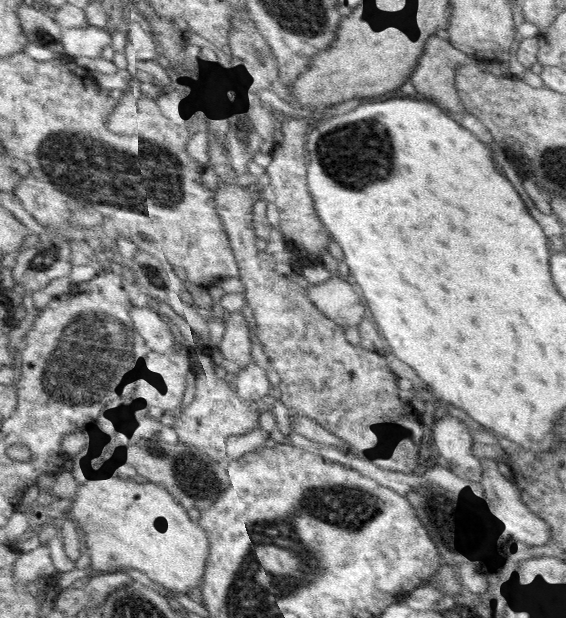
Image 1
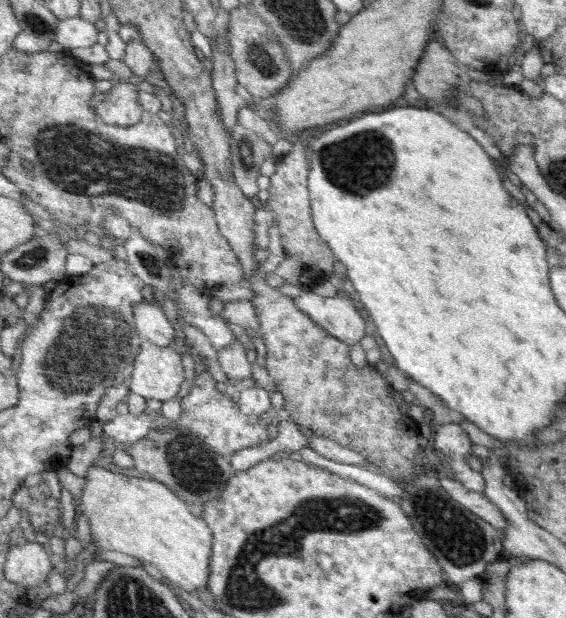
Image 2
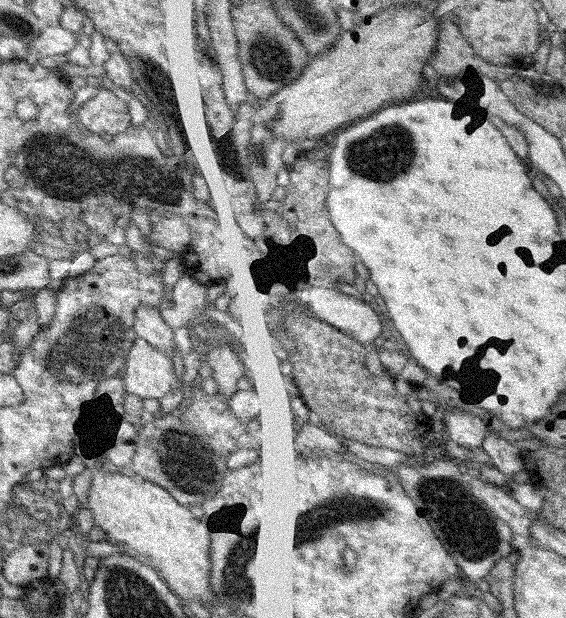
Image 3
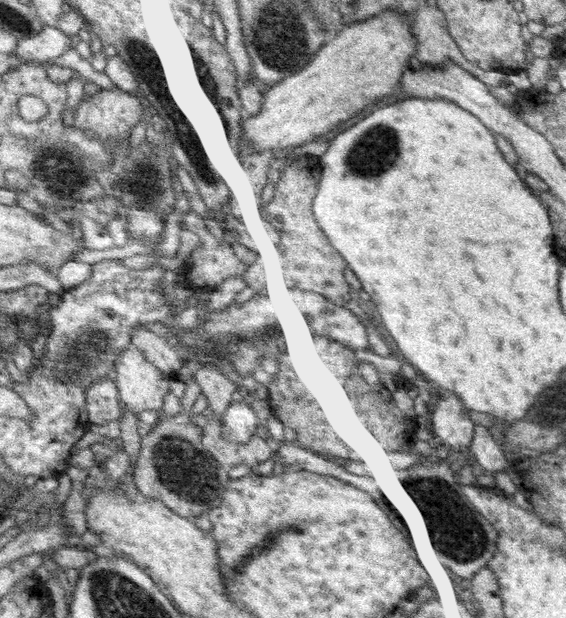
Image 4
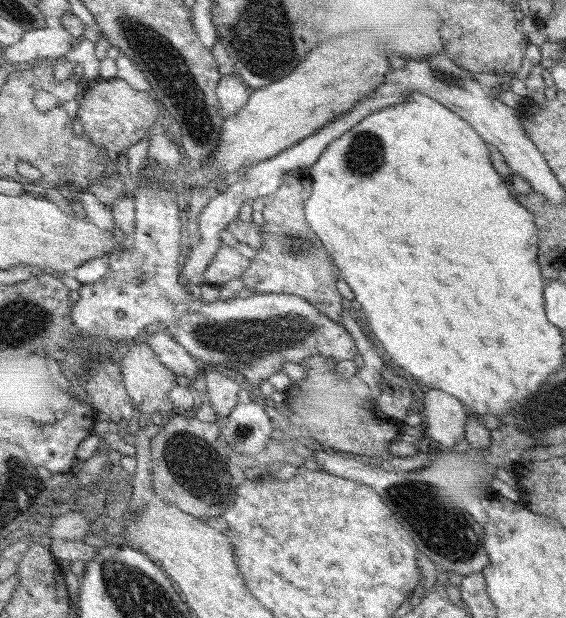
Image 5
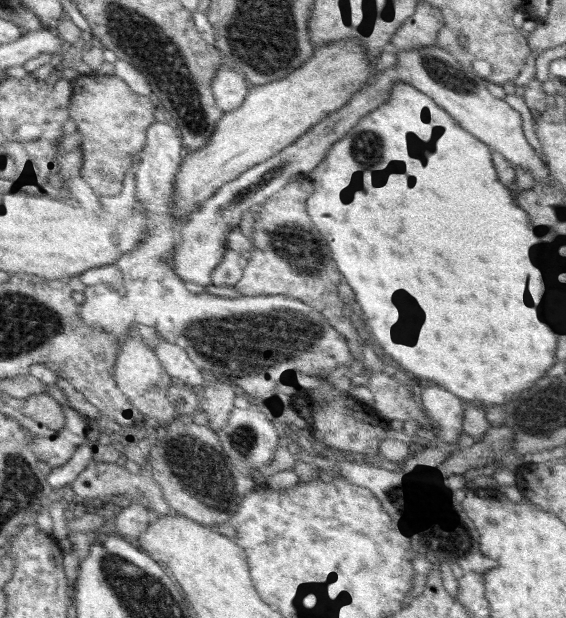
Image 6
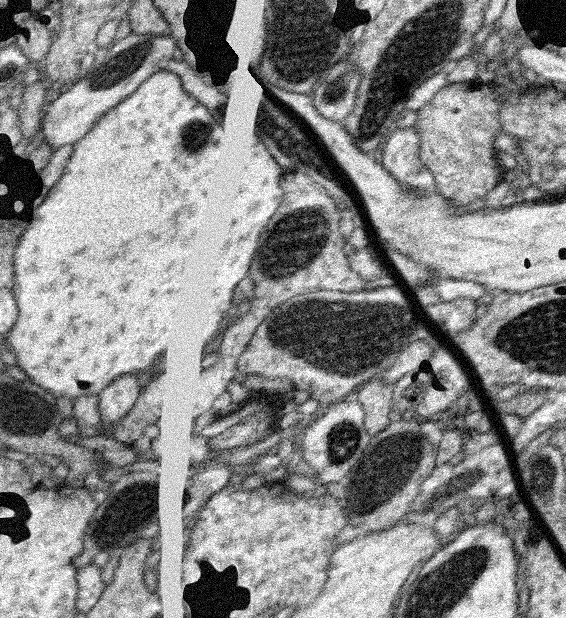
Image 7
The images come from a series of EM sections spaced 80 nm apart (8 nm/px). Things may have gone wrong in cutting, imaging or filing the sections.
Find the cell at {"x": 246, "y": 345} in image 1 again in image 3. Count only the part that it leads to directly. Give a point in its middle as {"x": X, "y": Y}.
{"x": 227, "y": 370}

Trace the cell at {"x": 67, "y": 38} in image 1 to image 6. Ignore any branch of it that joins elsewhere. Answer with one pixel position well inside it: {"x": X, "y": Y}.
{"x": 13, "y": 55}

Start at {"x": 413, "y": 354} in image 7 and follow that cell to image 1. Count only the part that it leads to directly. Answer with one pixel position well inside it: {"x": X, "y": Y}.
{"x": 150, "y": 326}

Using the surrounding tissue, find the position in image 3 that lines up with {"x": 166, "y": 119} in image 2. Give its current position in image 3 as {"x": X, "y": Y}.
{"x": 151, "y": 125}

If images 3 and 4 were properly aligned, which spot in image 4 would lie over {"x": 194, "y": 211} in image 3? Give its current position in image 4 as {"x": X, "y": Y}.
{"x": 184, "y": 219}

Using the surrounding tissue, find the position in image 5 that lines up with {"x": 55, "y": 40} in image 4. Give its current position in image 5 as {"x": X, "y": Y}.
{"x": 65, "y": 35}

